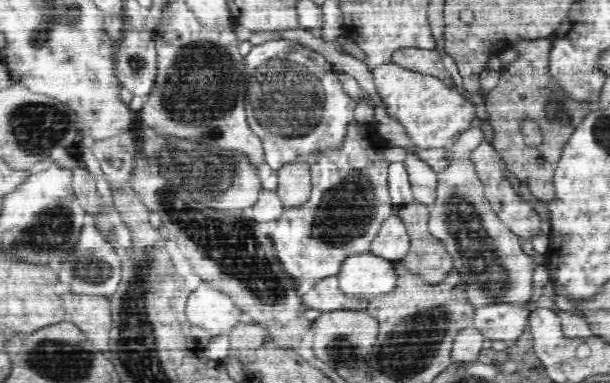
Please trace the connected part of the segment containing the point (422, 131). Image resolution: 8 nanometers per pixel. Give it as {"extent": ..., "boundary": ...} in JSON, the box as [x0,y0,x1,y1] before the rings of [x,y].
{"extent":[371,62,476,148],"boundary":[[[394,62],[378,66],[371,72],[374,89],[377,97],[381,99],[381,105],[390,118],[401,123],[413,145],[419,148],[448,148],[458,135],[470,127],[470,122],[475,117],[476,108],[471,100],[460,94],[455,86],[444,86],[440,79],[409,70]]]}

